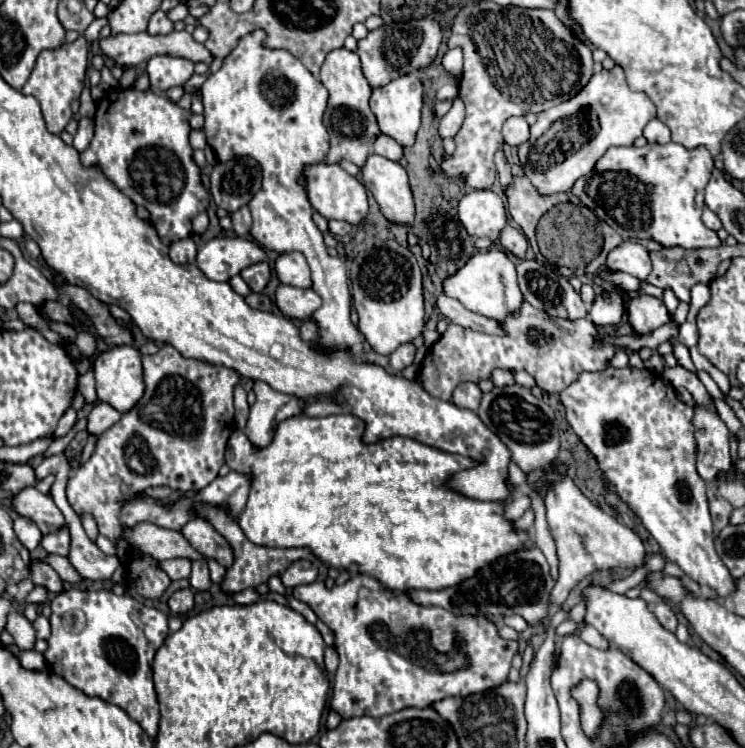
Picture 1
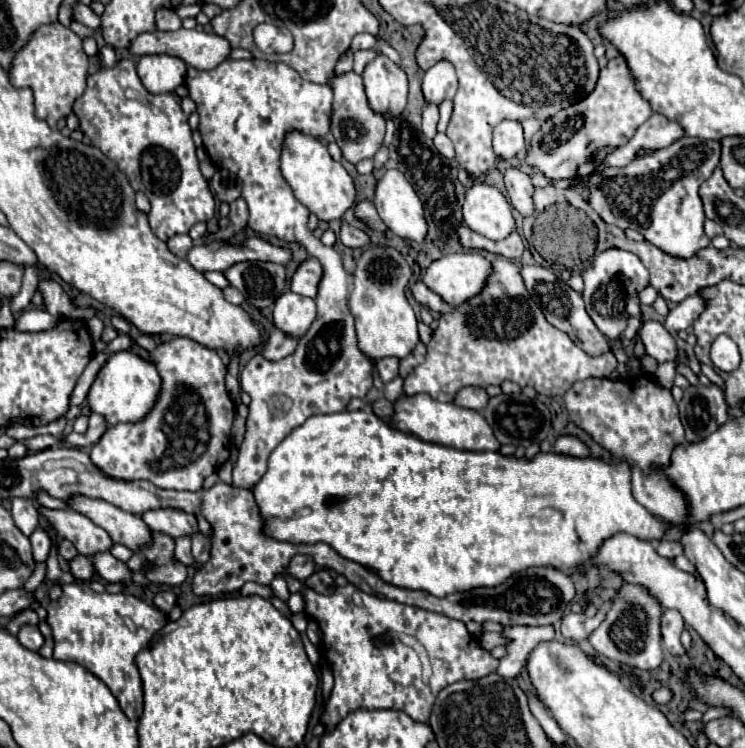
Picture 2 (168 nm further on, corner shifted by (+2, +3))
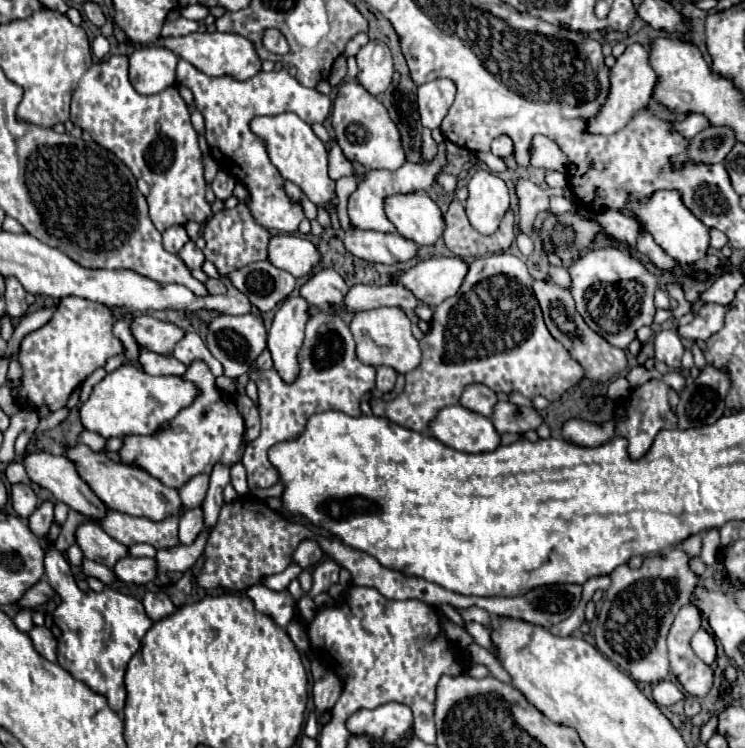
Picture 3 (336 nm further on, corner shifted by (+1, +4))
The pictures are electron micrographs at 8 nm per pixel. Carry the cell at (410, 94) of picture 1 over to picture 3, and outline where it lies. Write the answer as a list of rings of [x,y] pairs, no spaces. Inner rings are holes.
[[[369,41],[369,45],[363,45],[359,53],[355,55],[357,59],[357,81],[371,93],[371,95],[381,95],[393,77],[393,61],[391,61],[391,51],[385,43],[381,41]]]

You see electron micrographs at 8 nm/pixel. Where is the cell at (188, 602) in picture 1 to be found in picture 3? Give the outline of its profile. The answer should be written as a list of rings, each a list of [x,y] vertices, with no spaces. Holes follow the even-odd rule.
[[[149,591],[145,593],[143,597],[143,607],[145,607],[145,613],[151,621],[159,621],[167,615],[171,615],[175,611],[175,605],[171,603],[169,595],[163,593],[163,591]]]

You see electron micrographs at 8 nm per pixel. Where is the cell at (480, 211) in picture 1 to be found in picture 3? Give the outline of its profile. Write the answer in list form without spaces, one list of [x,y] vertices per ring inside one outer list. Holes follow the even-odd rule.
[[[477,169],[467,187],[467,217],[479,233],[491,235],[499,227],[505,211],[509,209],[507,185],[495,173]]]

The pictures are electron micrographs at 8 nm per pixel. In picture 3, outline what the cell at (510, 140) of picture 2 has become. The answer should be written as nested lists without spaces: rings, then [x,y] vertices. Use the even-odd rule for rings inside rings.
[[[501,135],[501,137],[497,137],[497,139],[493,141],[491,151],[493,151],[493,155],[497,155],[497,157],[505,159],[505,157],[513,155],[513,143],[511,143],[511,139],[509,139],[509,137]]]

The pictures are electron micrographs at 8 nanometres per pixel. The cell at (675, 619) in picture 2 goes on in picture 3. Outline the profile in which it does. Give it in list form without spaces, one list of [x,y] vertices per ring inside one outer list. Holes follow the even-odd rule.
[[[689,603],[677,613],[675,623],[667,637],[671,671],[681,683],[681,687],[693,697],[705,697],[713,685],[711,665],[703,663],[689,645],[691,637],[699,629],[701,629],[699,609],[693,603]]]

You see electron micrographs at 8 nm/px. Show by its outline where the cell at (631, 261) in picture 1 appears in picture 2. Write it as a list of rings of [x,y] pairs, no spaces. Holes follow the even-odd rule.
[[[610,248],[600,252],[594,258],[592,268],[588,268],[584,274],[584,292],[582,298],[586,302],[586,312],[598,326],[598,330],[608,338],[608,340],[618,340],[626,328],[626,320],[630,316],[640,314],[640,302],[638,302],[638,292],[648,286],[648,270],[640,262],[640,258],[632,252]]]

